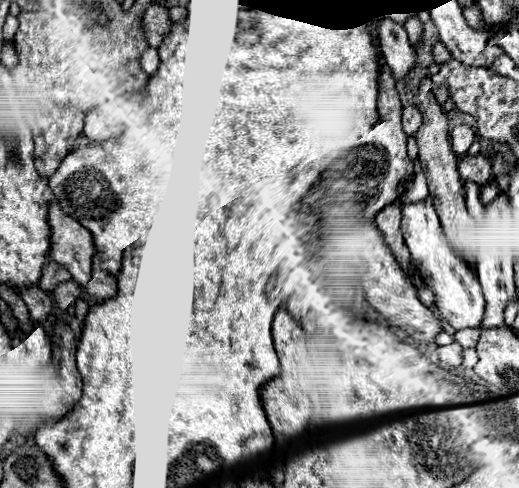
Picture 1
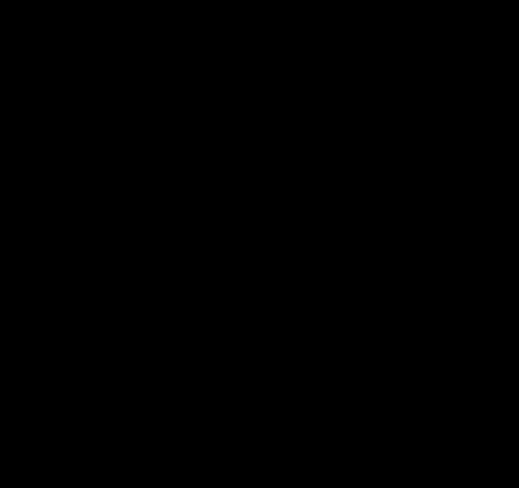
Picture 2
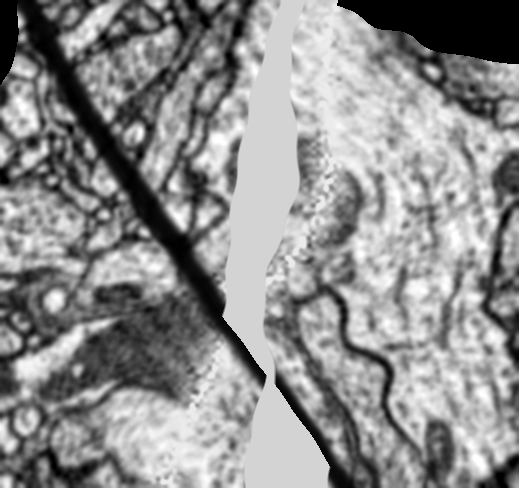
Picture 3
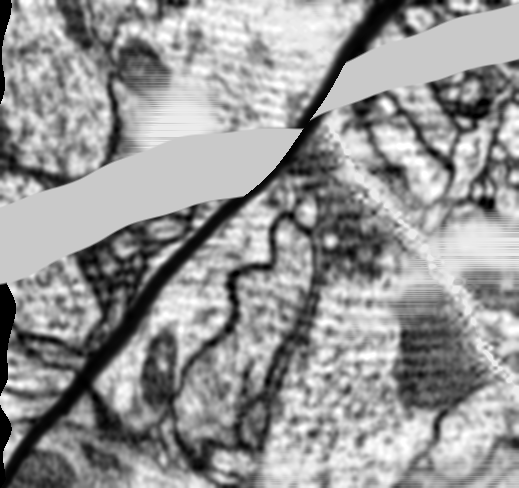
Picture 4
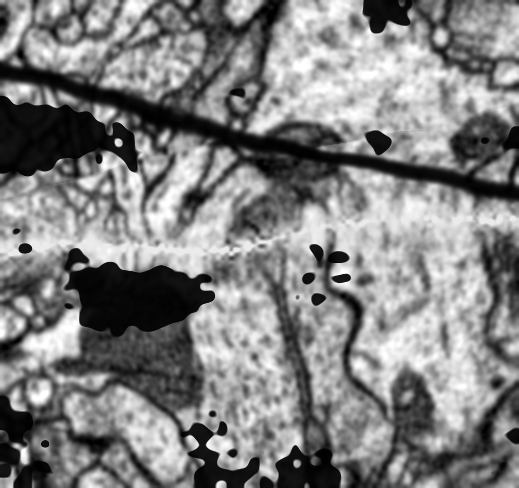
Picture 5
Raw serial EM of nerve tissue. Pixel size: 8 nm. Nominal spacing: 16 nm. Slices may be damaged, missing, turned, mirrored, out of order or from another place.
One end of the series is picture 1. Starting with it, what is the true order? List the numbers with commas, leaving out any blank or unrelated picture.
1, 5, 4, 3

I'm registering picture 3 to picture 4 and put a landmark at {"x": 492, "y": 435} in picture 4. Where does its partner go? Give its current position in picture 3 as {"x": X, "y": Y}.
{"x": 120, "y": 445}

